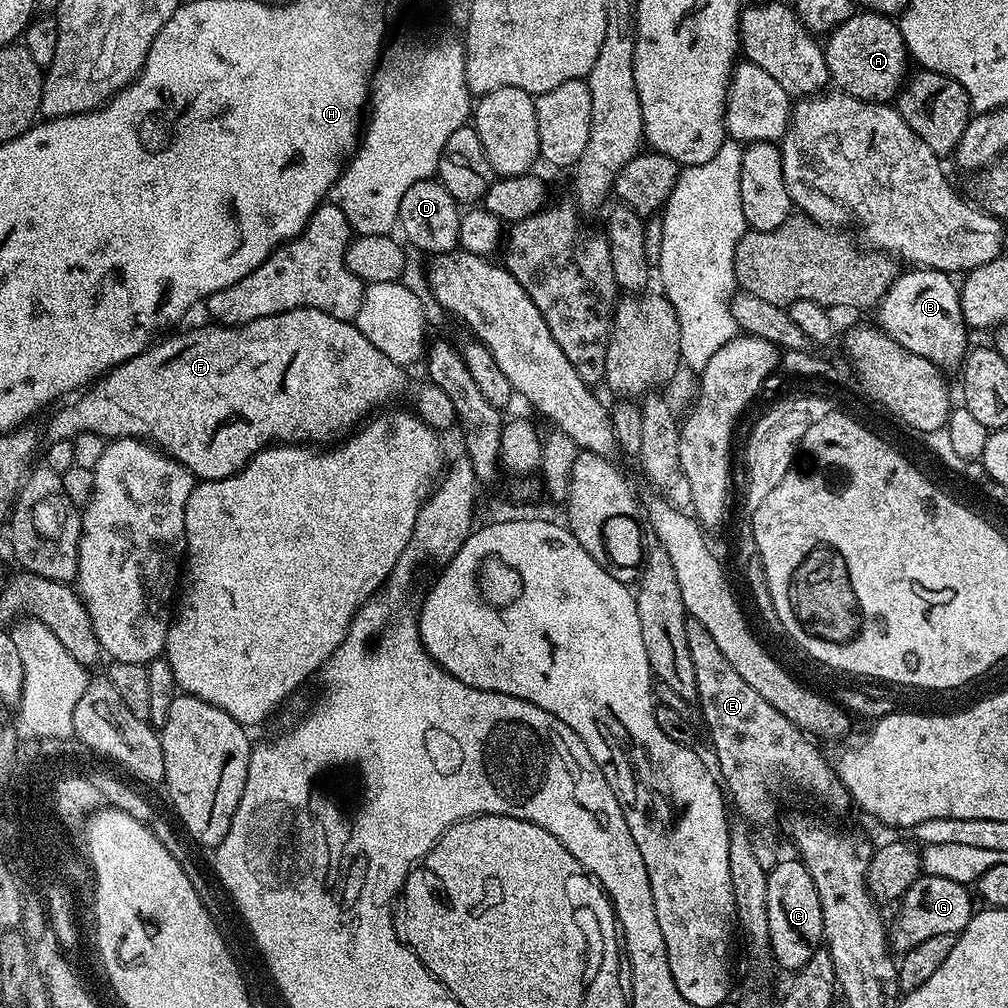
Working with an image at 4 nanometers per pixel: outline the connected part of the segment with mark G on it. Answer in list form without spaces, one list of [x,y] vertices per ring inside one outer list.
[[[922,874],[907,888],[898,901],[900,909],[896,917],[890,920],[886,937],[891,951],[903,954],[918,946],[918,942],[926,942],[926,938],[935,938],[938,934],[956,936],[972,921],[974,896],[965,885],[954,882],[950,878]]]

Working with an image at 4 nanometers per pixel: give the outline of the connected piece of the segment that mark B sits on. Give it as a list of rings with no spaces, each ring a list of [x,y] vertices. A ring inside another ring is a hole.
[[[913,267],[904,271],[897,275],[896,281],[889,286],[888,292],[879,302],[879,327],[892,336],[894,342],[906,346],[906,350],[914,350],[914,354],[922,354],[922,358],[934,362],[942,370],[949,370],[948,368],[952,367],[955,369],[966,355],[960,348],[960,330],[962,330],[962,346],[970,346],[970,329],[964,323],[957,281],[952,281],[955,279],[949,273],[939,272],[933,268]]]

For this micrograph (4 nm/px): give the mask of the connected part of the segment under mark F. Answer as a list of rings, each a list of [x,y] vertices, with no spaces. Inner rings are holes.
[[[295,308],[282,314],[258,318],[254,322],[235,326],[213,323],[211,327],[192,328],[189,332],[178,333],[177,336],[165,335],[164,341],[161,339],[159,342],[153,343],[152,347],[142,354],[138,354],[134,358],[116,365],[112,371],[104,373],[87,391],[80,394],[85,394],[85,396],[77,395],[75,397],[77,400],[73,404],[68,404],[53,414],[52,421],[48,424],[47,439],[51,442],[71,441],[78,434],[93,432],[109,441],[121,440],[122,438],[143,440],[159,448],[166,455],[175,458],[182,466],[186,466],[186,470],[190,470],[197,481],[221,480],[227,476],[232,476],[235,472],[242,471],[262,449],[269,447],[273,442],[301,446],[327,445],[329,442],[351,433],[365,417],[375,413],[381,406],[387,405],[384,404],[387,400],[392,400],[404,392],[405,369],[390,358],[386,358],[386,354],[382,354],[382,350],[378,350],[378,346],[374,346],[374,342],[370,342],[370,338],[366,338],[366,334],[362,334],[362,330],[358,330],[353,321],[339,320],[322,310]]]

